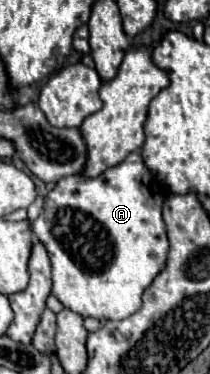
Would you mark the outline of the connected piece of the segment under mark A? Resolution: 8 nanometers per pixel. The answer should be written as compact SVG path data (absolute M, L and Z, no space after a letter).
M130 153L120 165L106 169L94 179L64 177L48 193L44 211L34 221L34 235L44 243L52 263L52 295L70 311L98 321L124 319L142 305L142 293L162 271L168 255L166 227L162 221L164 191L146 169L140 153Z

